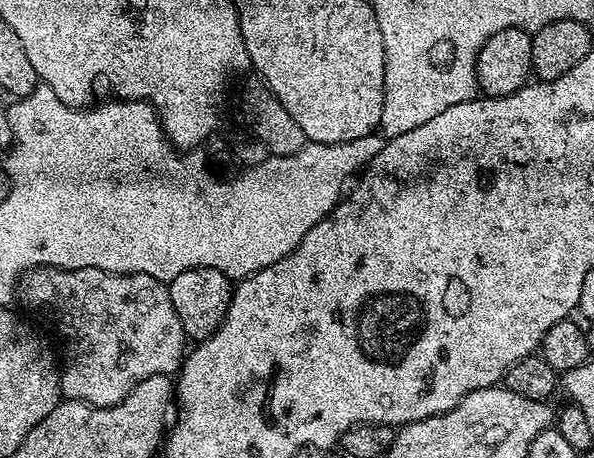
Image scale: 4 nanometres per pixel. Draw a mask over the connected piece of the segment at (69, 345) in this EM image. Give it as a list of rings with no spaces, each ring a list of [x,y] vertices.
[[[42,266],[29,270],[18,283],[18,294],[28,306],[41,310],[50,321],[56,325],[56,334],[64,341],[64,358],[62,354],[62,369],[60,371],[60,392],[65,399],[74,402],[89,402],[92,406],[116,406],[142,380],[150,380],[150,376],[166,374],[175,375],[186,357],[186,335],[182,328],[182,320],[178,320],[178,312],[174,312],[174,304],[170,304],[170,292],[167,285],[158,281],[154,276],[145,274],[111,274],[98,268],[78,268],[77,270],[57,270],[50,266]]]

